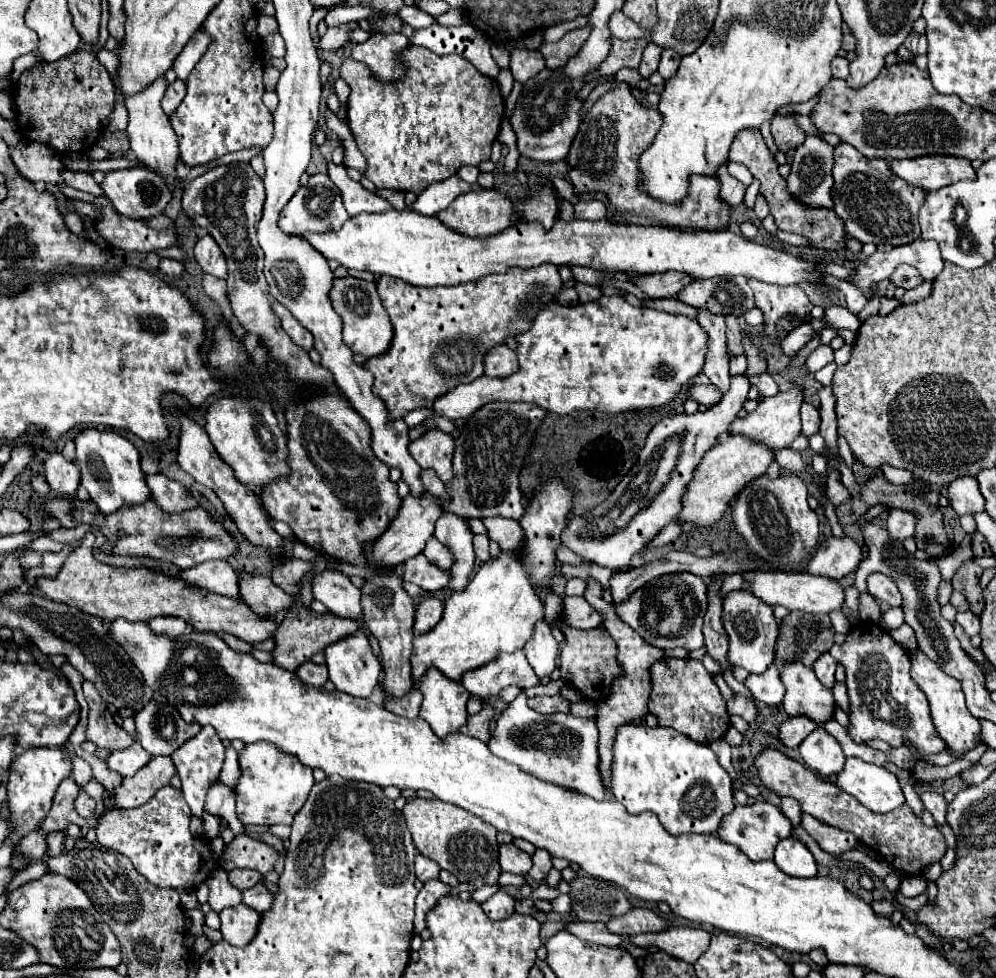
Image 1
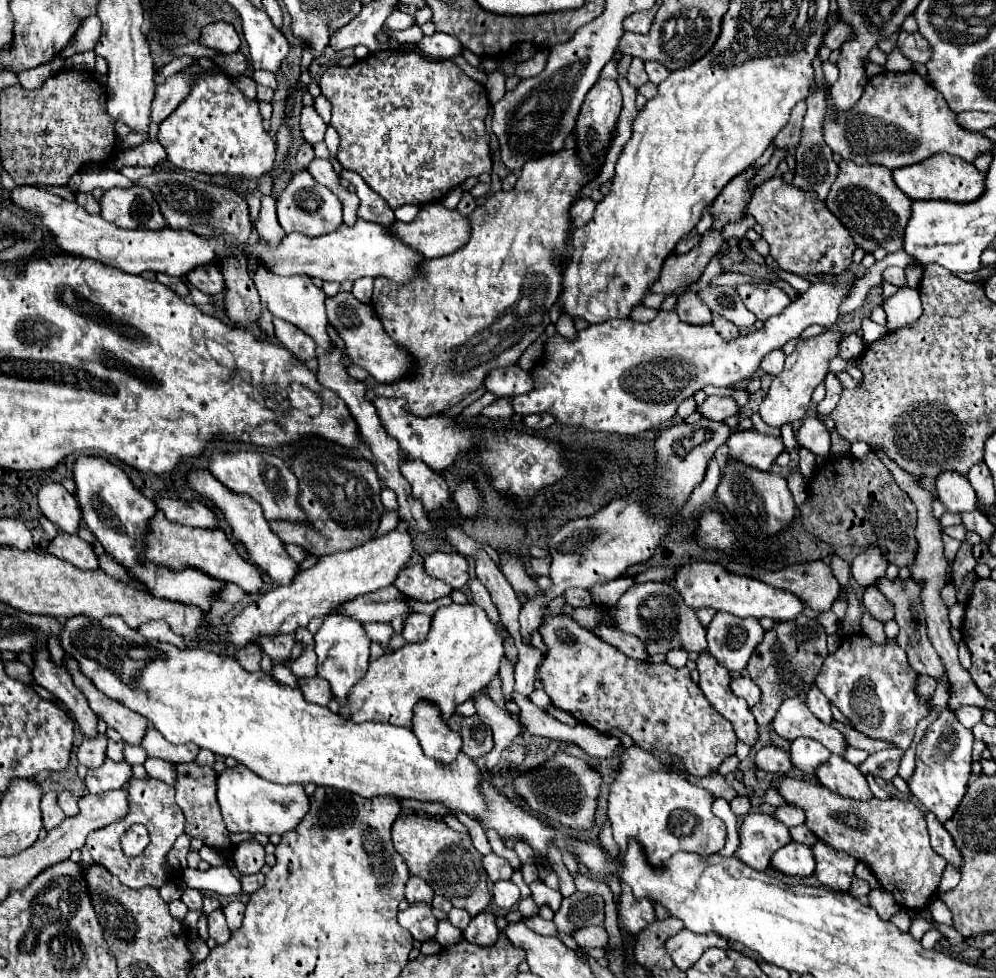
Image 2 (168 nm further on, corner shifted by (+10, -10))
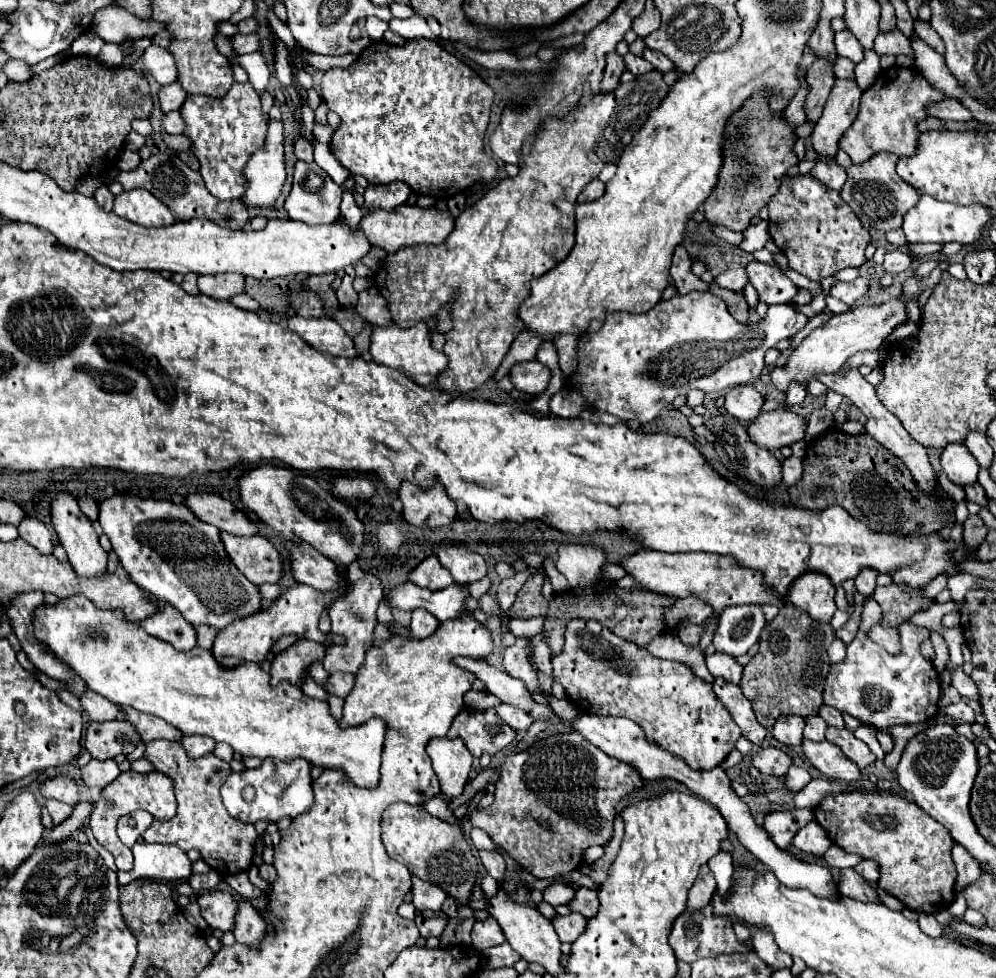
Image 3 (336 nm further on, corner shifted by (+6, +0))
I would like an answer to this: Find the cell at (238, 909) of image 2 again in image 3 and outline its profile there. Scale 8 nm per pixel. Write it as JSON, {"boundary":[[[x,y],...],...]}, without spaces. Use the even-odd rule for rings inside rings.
{"boundary":[[[238,899],[236,925],[234,925],[232,933],[234,933],[236,941],[248,943],[248,945],[258,945],[260,937],[264,937],[264,933],[266,933],[264,919],[256,911],[256,907],[246,899]]]}

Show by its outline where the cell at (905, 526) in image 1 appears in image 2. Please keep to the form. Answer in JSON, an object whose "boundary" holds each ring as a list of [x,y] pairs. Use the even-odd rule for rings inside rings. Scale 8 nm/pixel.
{"boundary":[[[876,549],[876,551],[862,551],[850,565],[850,573],[856,579],[856,583],[860,587],[872,587],[880,577],[884,577],[888,563],[884,559],[884,555]]]}

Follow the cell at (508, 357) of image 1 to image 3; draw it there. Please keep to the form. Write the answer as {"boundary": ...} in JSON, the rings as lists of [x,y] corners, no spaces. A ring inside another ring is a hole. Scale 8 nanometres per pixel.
{"boundary":[[[522,361],[512,365],[510,373],[508,373],[514,389],[540,389],[540,393],[546,389],[548,381],[550,381],[550,371],[548,367],[544,367],[538,361]]]}

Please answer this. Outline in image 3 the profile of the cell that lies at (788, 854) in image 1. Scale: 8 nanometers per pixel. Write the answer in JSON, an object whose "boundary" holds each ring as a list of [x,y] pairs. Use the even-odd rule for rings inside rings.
{"boundary":[[[810,821],[796,833],[796,837],[792,839],[792,845],[804,853],[822,857],[828,851],[828,847],[832,845],[832,841],[816,821]]]}

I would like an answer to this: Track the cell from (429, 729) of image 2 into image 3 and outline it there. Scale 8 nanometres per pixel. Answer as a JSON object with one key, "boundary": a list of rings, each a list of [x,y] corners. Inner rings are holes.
{"boundary":[[[450,737],[430,739],[426,753],[432,759],[432,767],[440,779],[442,791],[454,799],[464,791],[468,773],[472,769],[472,755],[468,753],[464,741]]]}

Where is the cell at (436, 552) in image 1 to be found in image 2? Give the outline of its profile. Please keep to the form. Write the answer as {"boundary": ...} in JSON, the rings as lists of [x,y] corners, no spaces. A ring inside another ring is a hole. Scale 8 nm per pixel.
{"boundary":[[[436,551],[436,553],[426,557],[424,567],[426,567],[428,575],[452,585],[452,589],[464,587],[468,583],[468,579],[470,579],[468,561],[460,553]]]}

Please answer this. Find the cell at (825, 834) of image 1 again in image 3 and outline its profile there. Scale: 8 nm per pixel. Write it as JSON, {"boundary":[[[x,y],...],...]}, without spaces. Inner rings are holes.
{"boundary":[[[854,867],[840,871],[838,887],[844,897],[852,897],[858,901],[878,901],[876,889],[868,881],[864,881],[864,877],[860,877]]]}

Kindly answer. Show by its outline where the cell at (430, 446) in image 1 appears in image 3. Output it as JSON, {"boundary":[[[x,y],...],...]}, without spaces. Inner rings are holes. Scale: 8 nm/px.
{"boundary":[[[402,481],[398,497],[404,503],[402,517],[416,527],[442,527],[456,517],[456,505],[448,497],[442,483],[422,489],[410,481]]]}

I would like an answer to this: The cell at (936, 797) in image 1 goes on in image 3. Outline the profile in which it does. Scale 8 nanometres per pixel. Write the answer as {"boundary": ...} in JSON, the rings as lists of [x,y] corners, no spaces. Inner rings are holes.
{"boundary":[[[954,843],[952,845],[952,859],[956,863],[958,869],[958,881],[956,881],[956,891],[960,893],[968,883],[976,881],[978,873],[980,873],[980,865],[976,861],[976,857],[972,857],[964,845]]]}

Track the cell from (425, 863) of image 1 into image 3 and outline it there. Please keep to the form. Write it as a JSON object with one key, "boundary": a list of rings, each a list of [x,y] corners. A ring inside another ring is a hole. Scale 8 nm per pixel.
{"boundary":[[[412,877],[412,903],[418,911],[440,911],[444,899],[446,893],[438,885]]]}

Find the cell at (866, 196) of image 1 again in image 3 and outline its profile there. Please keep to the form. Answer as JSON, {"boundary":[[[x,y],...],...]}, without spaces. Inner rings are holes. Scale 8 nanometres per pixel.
{"boundary":[[[876,153],[870,161],[848,167],[848,179],[840,191],[840,197],[852,207],[866,229],[878,229],[884,233],[896,231],[902,227],[904,213],[918,203],[918,191],[898,177],[896,163],[898,157],[894,153]]]}

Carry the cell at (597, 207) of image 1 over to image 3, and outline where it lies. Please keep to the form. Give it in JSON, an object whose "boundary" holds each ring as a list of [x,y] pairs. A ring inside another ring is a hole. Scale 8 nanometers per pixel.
{"boundary":[[[600,179],[590,181],[590,183],[584,187],[584,191],[582,191],[582,199],[584,199],[584,201],[596,201],[596,199],[600,199],[602,195],[604,195],[604,183],[602,183]]]}

